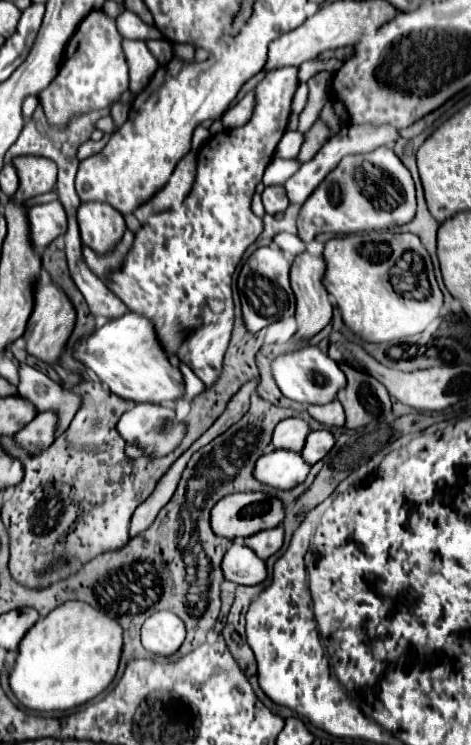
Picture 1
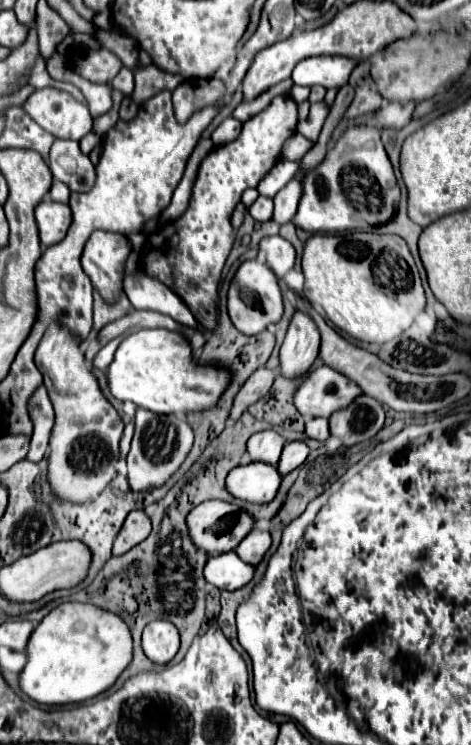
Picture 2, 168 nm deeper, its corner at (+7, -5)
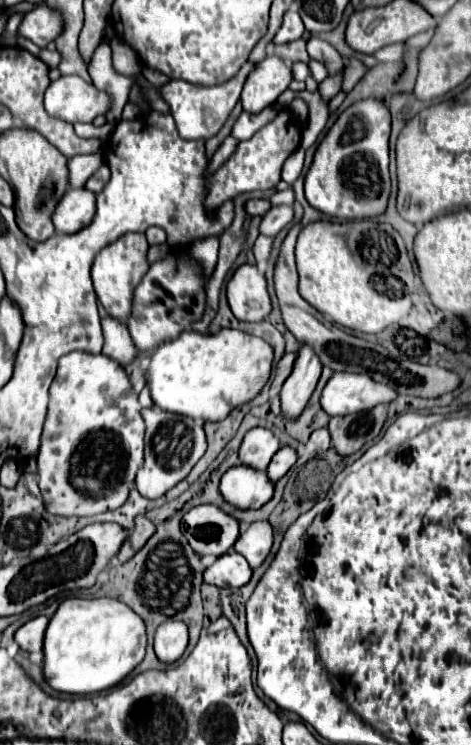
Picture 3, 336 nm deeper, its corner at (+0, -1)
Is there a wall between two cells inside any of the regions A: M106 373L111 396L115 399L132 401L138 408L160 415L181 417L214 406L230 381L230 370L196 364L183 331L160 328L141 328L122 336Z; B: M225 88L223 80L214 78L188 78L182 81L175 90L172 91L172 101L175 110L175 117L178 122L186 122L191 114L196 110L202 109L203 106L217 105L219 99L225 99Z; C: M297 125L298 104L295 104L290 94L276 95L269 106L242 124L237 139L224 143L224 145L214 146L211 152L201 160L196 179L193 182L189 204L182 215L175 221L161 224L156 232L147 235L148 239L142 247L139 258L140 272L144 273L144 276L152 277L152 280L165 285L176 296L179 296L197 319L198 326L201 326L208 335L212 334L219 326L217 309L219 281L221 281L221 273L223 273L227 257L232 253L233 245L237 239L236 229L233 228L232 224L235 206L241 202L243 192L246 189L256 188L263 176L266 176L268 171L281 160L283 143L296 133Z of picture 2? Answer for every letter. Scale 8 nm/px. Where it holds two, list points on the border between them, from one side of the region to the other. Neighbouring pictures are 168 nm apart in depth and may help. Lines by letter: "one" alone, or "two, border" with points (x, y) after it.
A: one
B: one
C: one

